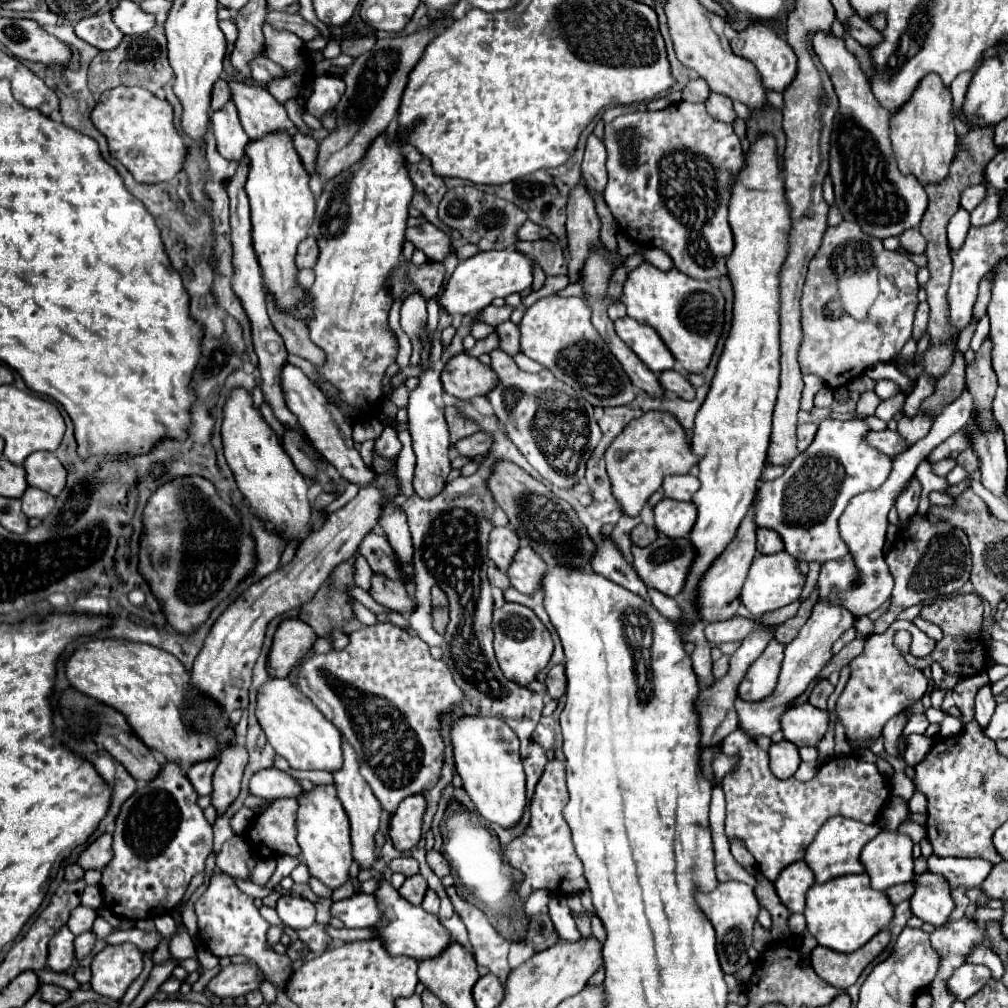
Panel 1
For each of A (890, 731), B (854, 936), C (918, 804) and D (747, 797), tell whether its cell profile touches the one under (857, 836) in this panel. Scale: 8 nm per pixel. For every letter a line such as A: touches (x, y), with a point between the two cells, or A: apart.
A: apart
B: touches (839, 876)
C: apart
D: touches (830, 818)

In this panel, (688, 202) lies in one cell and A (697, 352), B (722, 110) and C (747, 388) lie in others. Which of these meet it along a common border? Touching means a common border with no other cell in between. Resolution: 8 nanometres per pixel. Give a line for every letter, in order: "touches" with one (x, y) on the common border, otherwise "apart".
A: touches (692, 276)
B: touches (714, 116)
C: touches (727, 216)

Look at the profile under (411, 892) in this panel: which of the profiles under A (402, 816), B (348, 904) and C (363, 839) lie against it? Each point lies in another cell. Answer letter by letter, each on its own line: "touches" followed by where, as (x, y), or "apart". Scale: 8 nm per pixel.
A: apart
B: apart
C: apart

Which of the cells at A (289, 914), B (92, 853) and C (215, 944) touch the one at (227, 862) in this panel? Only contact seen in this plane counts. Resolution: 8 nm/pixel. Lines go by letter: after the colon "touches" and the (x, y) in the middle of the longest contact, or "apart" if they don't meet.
A: apart
B: apart
C: touches (224, 873)

